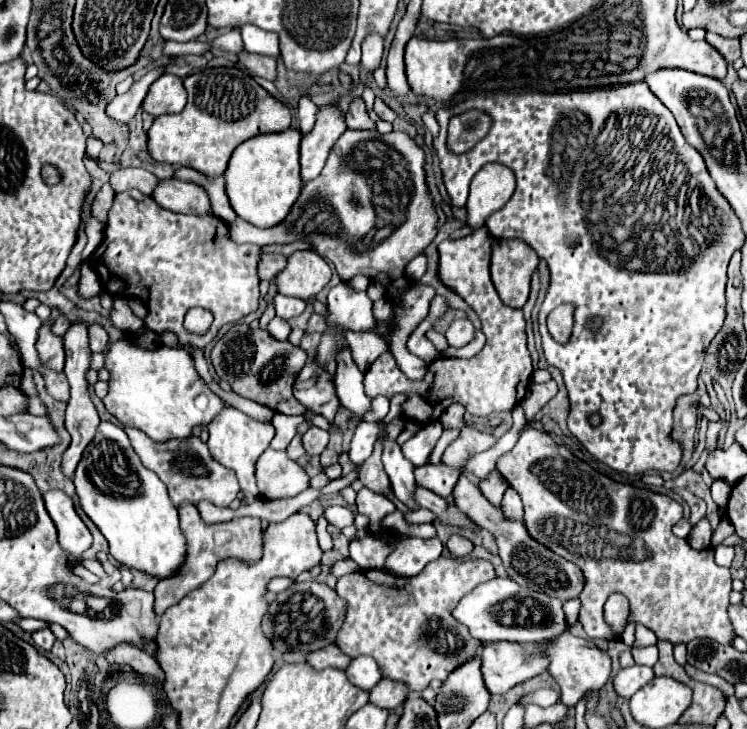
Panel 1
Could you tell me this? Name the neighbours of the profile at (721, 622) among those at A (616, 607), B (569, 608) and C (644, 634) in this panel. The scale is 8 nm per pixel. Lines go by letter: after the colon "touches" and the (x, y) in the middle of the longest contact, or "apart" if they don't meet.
A: touches (627, 613)
B: touches (579, 609)
C: touches (649, 629)

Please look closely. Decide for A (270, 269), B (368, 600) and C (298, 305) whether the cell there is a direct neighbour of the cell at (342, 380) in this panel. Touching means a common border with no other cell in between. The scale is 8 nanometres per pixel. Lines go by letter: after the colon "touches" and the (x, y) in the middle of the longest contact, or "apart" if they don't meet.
A: apart
B: apart
C: apart

